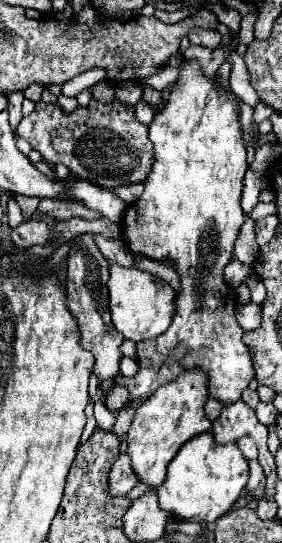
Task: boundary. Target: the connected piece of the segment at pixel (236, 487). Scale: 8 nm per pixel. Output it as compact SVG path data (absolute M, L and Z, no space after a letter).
M211 433L187 441L167 467L167 479L157 487L159 505L181 521L213 523L223 517L239 499L249 479L249 467L235 443L217 445Z

